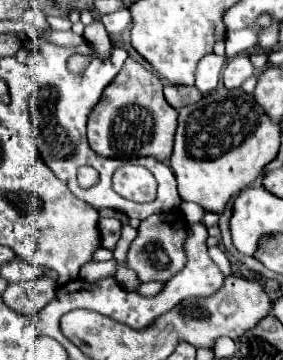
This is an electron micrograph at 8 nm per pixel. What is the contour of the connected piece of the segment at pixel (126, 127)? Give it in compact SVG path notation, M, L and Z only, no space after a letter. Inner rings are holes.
M133 58L125 60L117 80L113 80L97 106L89 114L87 138L93 152L105 158L137 158L153 156L157 160L169 160L173 152L173 136L177 128L177 112L163 98L163 80L145 70Z

